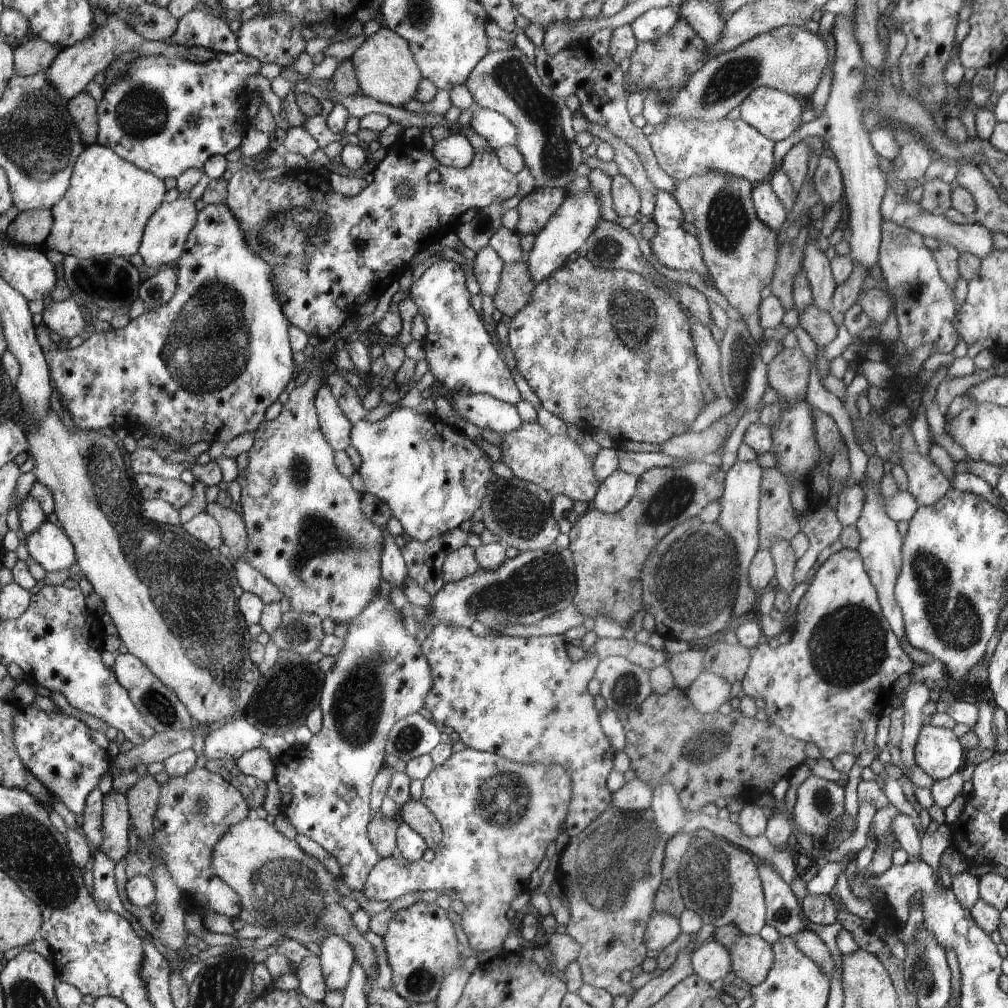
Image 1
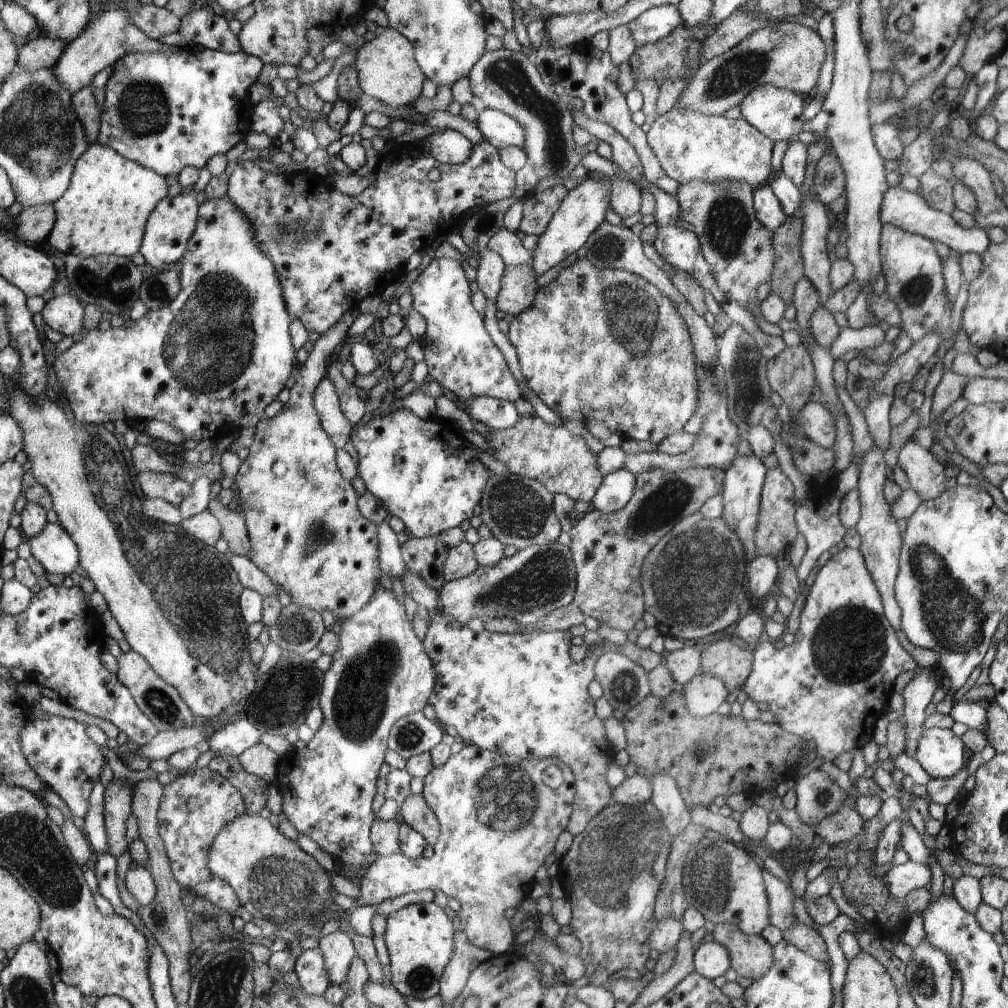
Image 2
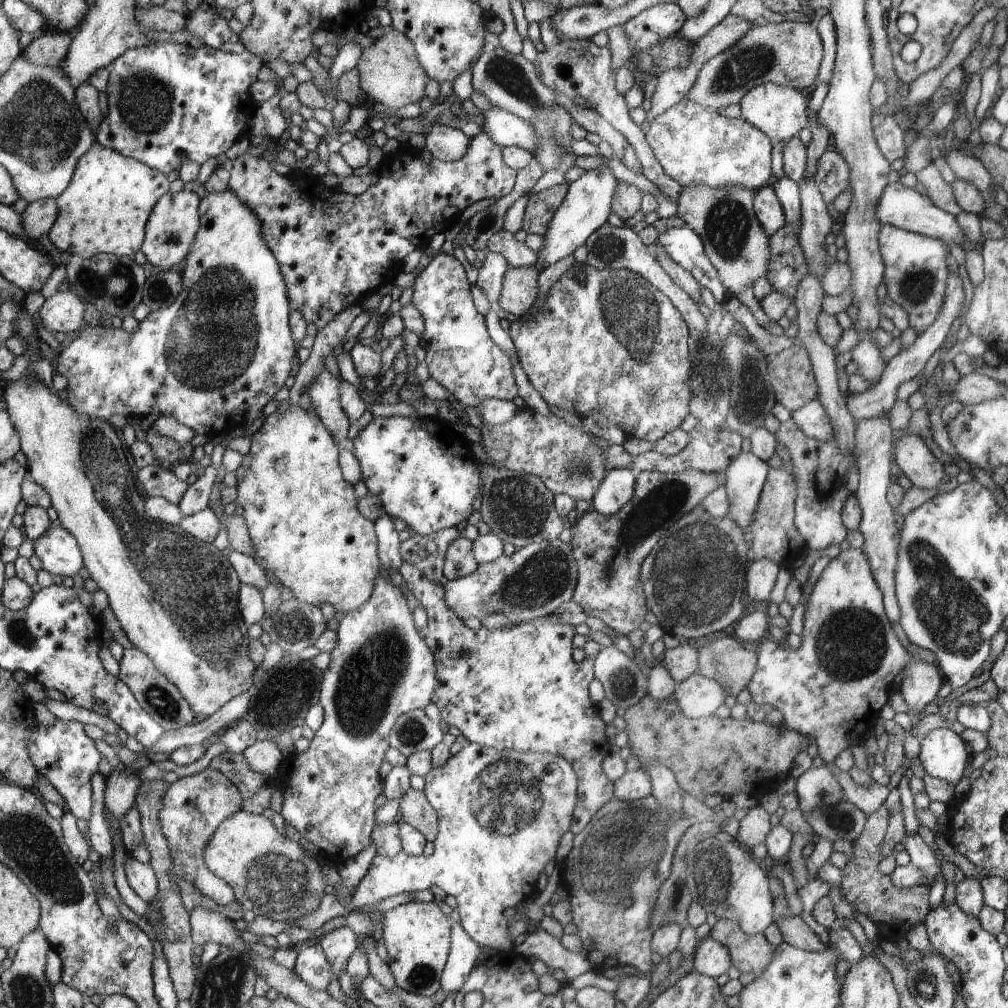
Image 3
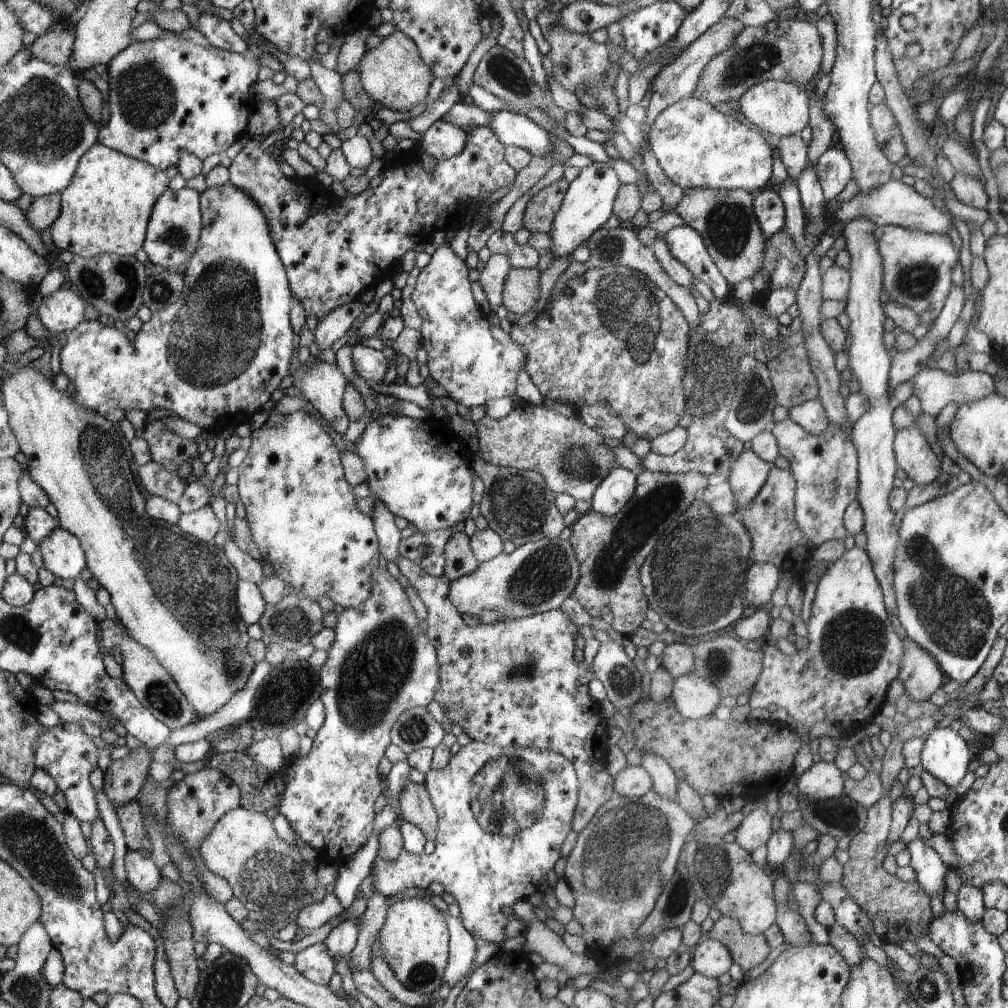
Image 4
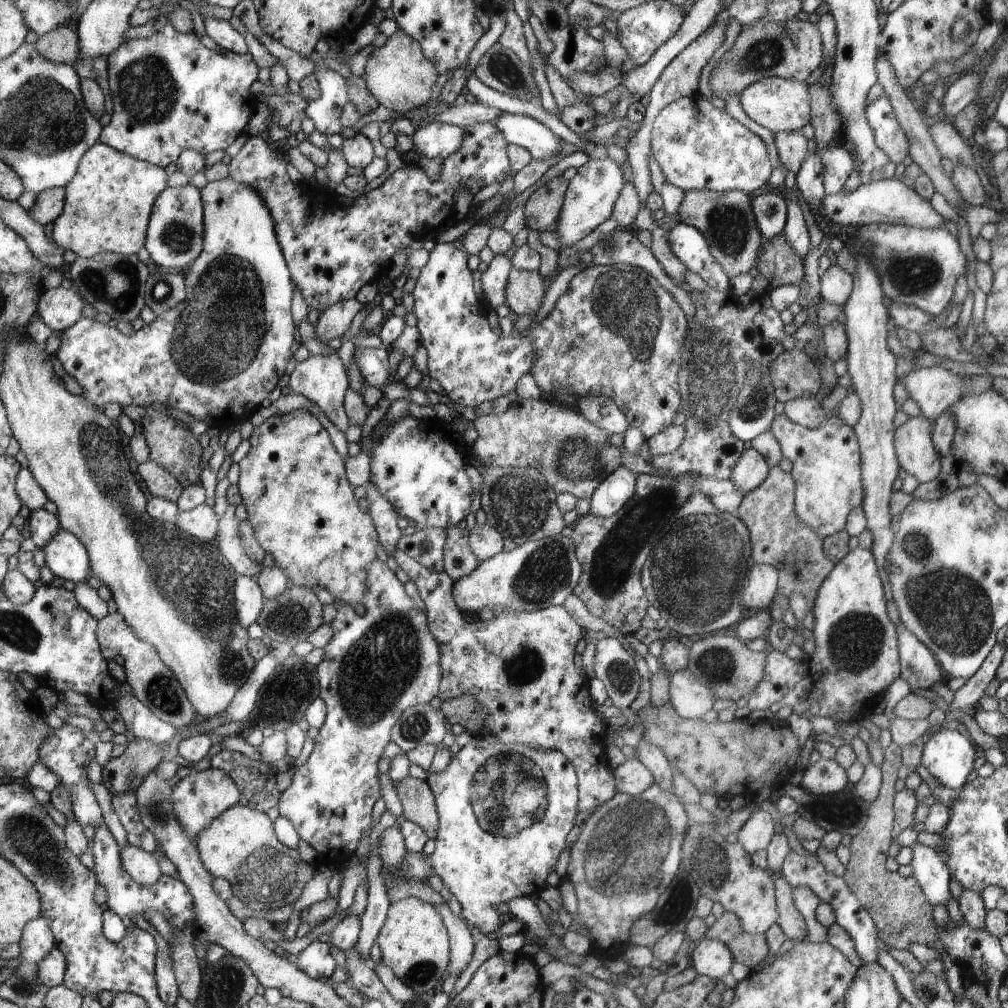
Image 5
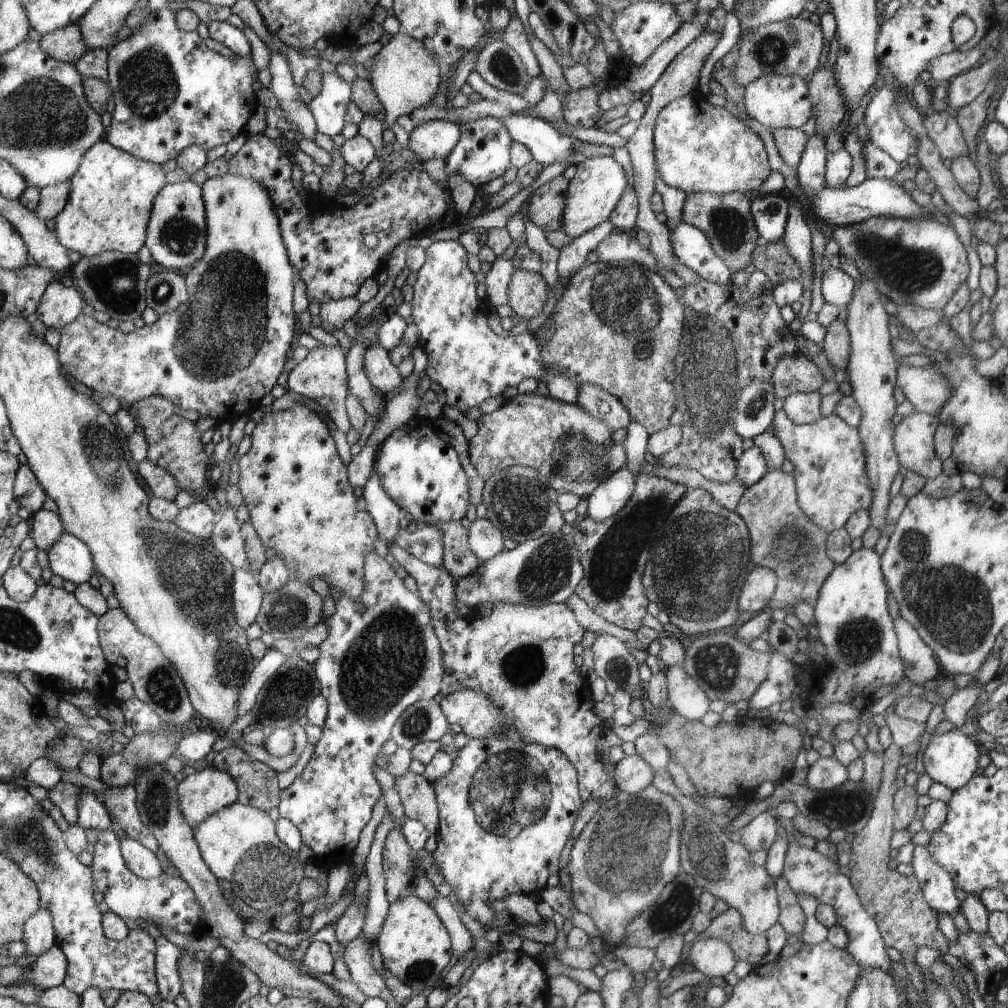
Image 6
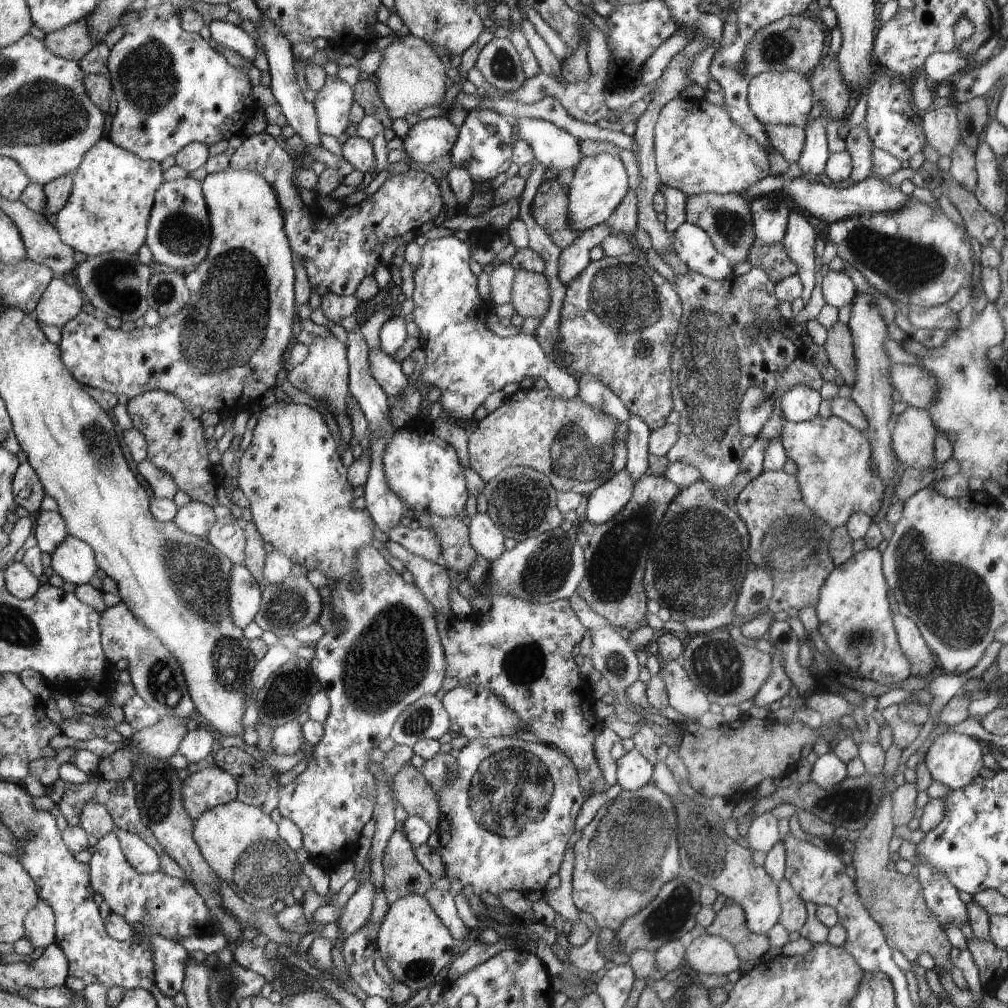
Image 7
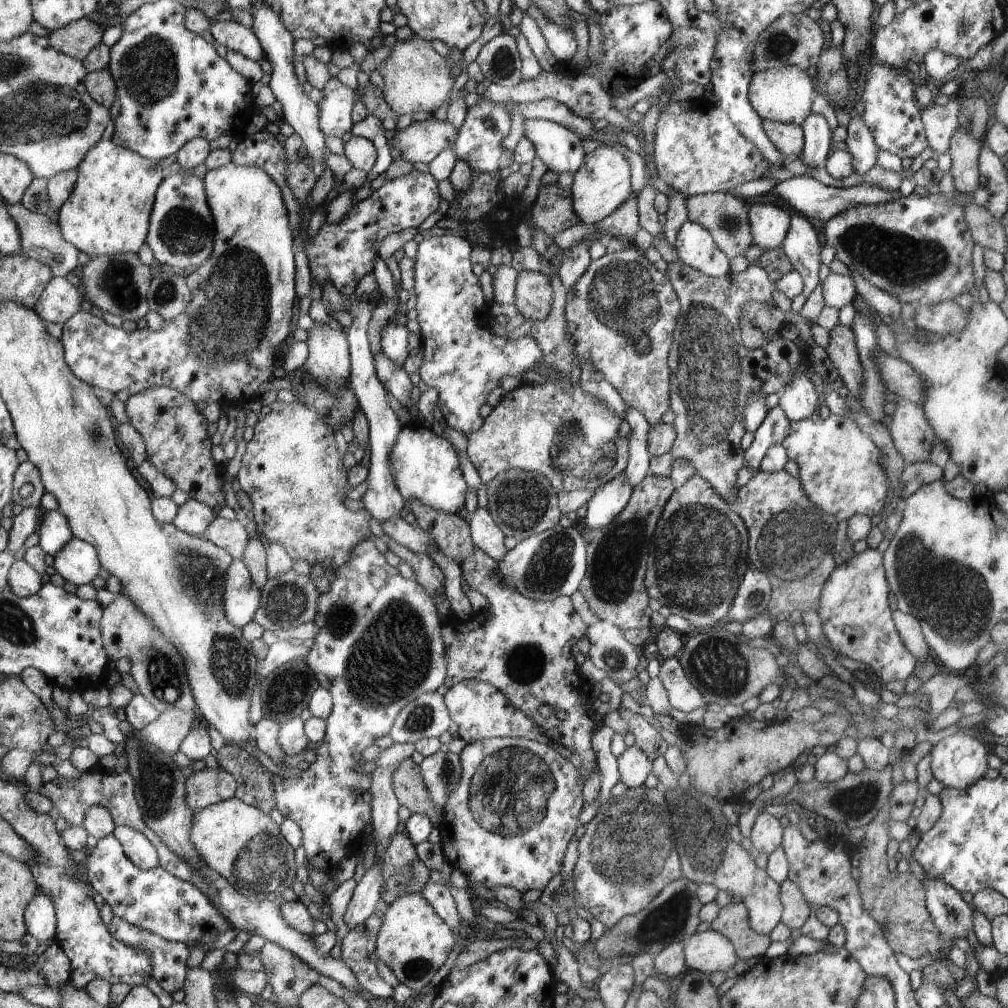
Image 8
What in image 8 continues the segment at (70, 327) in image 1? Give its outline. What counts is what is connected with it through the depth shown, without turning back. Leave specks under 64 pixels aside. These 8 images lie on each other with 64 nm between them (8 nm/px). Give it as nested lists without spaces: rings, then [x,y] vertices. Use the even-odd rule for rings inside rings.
[[[53,276],[34,309],[44,322],[59,322],[63,325],[80,310],[80,304],[82,294],[72,286],[67,277]]]

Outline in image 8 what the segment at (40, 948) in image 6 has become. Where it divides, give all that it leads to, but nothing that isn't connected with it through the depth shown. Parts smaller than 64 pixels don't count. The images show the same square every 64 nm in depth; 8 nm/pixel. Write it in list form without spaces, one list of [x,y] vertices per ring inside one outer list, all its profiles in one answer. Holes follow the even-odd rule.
[[[37,892],[26,910],[27,933],[40,942],[54,940],[58,926],[55,903],[48,895]]]

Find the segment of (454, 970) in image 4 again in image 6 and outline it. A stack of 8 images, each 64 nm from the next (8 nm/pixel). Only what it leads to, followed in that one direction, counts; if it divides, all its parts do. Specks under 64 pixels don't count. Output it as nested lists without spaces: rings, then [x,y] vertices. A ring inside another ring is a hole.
[[[437,894],[430,902],[439,916],[442,918],[443,923],[450,930],[452,937],[452,952],[456,956],[457,962],[464,961],[468,952],[474,948],[473,937],[470,931],[462,923],[458,911],[454,910],[452,902],[448,897],[443,897]]]

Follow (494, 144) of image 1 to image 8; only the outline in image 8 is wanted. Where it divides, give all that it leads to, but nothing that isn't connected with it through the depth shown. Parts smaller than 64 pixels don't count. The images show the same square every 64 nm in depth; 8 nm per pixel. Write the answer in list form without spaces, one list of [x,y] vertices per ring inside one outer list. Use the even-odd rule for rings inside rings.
[[[525,119],[524,137],[535,148],[536,157],[554,172],[576,172],[586,162],[586,142],[564,125],[544,119]]]

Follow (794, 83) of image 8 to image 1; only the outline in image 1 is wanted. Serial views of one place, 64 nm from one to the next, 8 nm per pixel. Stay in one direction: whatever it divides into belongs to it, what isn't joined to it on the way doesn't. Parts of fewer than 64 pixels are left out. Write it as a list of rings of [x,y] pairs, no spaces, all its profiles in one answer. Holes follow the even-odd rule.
[[[758,87],[743,100],[740,114],[752,128],[778,142],[798,130],[802,104],[791,93]]]

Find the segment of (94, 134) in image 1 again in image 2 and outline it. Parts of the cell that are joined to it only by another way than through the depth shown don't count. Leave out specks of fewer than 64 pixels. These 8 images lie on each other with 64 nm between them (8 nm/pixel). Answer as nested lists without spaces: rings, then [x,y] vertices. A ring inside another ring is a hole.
[[[88,85],[72,95],[72,104],[75,107],[76,116],[79,117],[83,123],[83,127],[86,129],[90,145],[97,142],[100,117],[104,111],[96,103],[96,98],[92,93],[91,87]]]

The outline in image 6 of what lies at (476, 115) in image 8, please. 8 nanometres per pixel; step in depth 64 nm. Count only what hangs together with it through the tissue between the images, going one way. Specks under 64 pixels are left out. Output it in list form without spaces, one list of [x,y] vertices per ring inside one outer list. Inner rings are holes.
[[[492,117],[478,119],[467,122],[461,126],[461,137],[454,150],[445,158],[445,172],[447,181],[432,180],[432,176],[426,171],[416,171],[398,169],[391,175],[376,184],[375,188],[368,195],[363,195],[359,202],[352,207],[342,206],[334,210],[324,210],[323,215],[317,217],[308,213],[312,207],[311,201],[304,201],[292,183],[291,170],[294,162],[289,155],[282,154],[282,150],[276,146],[274,140],[266,137],[263,133],[247,136],[246,142],[240,148],[237,154],[232,155],[228,163],[230,173],[243,177],[252,177],[257,180],[264,188],[270,190],[270,197],[275,205],[275,213],[280,223],[280,234],[282,242],[286,247],[290,264],[295,268],[295,274],[304,281],[307,288],[307,297],[309,302],[318,302],[320,306],[329,300],[338,300],[338,298],[354,297],[354,294],[360,290],[362,282],[368,278],[380,273],[382,266],[382,256],[390,254],[398,242],[408,240],[412,236],[418,238],[431,234],[444,220],[448,220],[448,212],[452,212],[452,184],[448,183],[452,175],[460,174],[464,176],[467,182],[470,182],[475,188],[485,186],[494,180],[500,178],[511,167],[510,147],[513,140],[509,132],[505,129],[501,120]],[[374,234],[376,244],[368,248],[364,240]]]

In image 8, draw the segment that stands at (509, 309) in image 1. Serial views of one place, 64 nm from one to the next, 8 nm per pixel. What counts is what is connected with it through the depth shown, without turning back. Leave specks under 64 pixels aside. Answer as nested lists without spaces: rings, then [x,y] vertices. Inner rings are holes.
[[[520,271],[515,286],[515,301],[518,312],[524,318],[541,321],[551,314],[554,289],[548,275],[536,271]]]

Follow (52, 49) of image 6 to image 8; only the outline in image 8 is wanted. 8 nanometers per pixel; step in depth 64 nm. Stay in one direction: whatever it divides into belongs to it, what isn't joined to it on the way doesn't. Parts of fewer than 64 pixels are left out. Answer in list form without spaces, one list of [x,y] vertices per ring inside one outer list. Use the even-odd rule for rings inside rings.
[[[84,17],[49,33],[47,42],[48,46],[58,52],[81,61],[98,43],[102,42],[103,32],[102,25]]]

